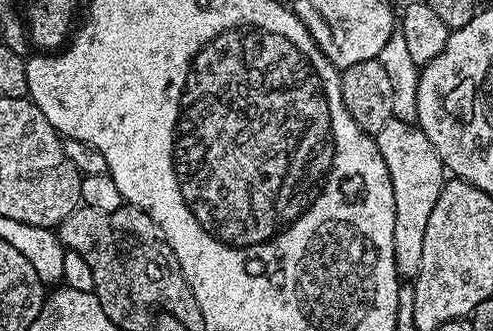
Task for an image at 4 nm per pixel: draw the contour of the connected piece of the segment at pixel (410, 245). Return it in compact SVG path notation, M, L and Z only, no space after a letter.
M392 119L380 127L376 140L384 167L388 167L388 175L392 179L392 199L396 199L396 231L392 231L396 271L399 278L413 279L420 271L428 218L432 215L432 207L436 207L436 199L440 199L448 173L440 155L436 155L432 143L428 143L428 135L424 135L417 124L409 125Z

